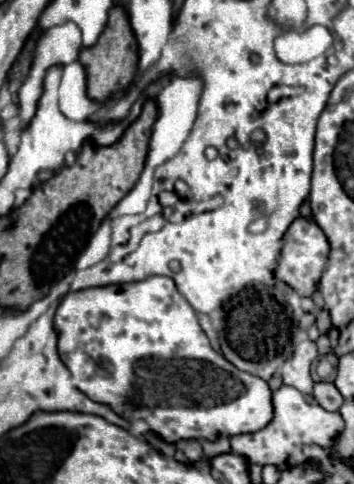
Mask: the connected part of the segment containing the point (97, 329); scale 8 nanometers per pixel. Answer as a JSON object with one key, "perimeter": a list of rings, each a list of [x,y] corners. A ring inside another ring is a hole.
{"perimeter":[[[152,276],[152,278],[140,280],[140,282],[132,282],[132,284],[118,284],[118,286],[88,288],[88,290],[80,290],[80,292],[70,292],[56,312],[56,330],[58,330],[58,352],[62,356],[62,362],[72,372],[74,384],[88,398],[92,398],[96,402],[110,404],[112,410],[118,412],[120,416],[124,416],[126,420],[146,420],[150,430],[154,430],[156,434],[160,434],[168,442],[182,442],[188,438],[214,440],[216,436],[236,436],[236,434],[244,434],[244,432],[258,432],[258,430],[266,428],[272,420],[272,390],[270,390],[270,386],[264,380],[260,380],[258,376],[252,376],[248,372],[240,372],[228,360],[224,360],[222,354],[218,354],[210,346],[204,330],[198,324],[196,312],[192,310],[188,300],[184,300],[184,296],[176,290],[172,278]]]}

